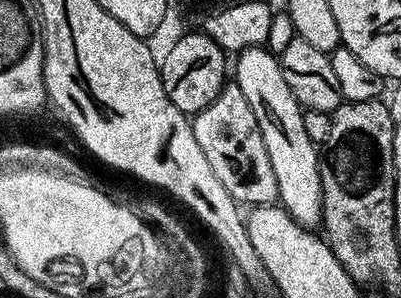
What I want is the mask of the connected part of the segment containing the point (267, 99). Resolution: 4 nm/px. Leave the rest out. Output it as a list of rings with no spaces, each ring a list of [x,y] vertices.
[[[263,46],[246,48],[237,53],[235,60],[238,61],[232,64],[232,80],[240,86],[240,94],[248,98],[252,114],[256,114],[264,150],[268,150],[272,171],[276,174],[281,207],[300,226],[317,229],[322,222],[322,187],[318,169],[320,152],[312,138],[308,138],[308,130],[304,130],[304,109],[298,103],[296,94],[292,94],[288,82],[284,82],[281,59]]]

